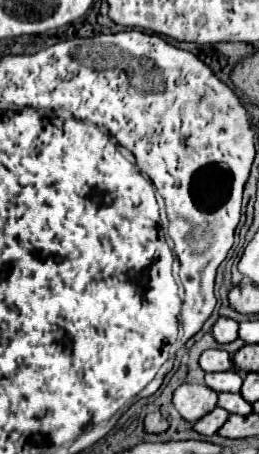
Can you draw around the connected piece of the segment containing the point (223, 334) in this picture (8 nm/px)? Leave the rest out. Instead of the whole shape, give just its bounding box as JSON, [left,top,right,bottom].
[213,316,239,344]

